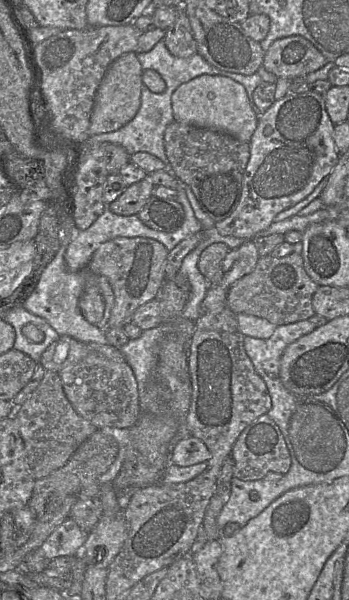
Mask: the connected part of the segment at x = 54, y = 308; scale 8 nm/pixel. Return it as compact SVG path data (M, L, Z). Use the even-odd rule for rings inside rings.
M66 216L60 223L60 247L53 258L53 260L46 266L40 277L35 290L27 297L20 307L28 310L30 313L45 319L49 325L60 335L69 336L77 341L83 343L97 343L105 345L107 344L105 331L107 321L109 320L112 307L107 307L107 299L104 291L100 286L99 290L104 300L105 314L98 327L95 327L88 323L82 315L79 308L79 298L83 293L85 284L83 277L83 270L70 271L65 263L64 255L65 249L71 239L79 231L75 228L73 219L71 216Z

